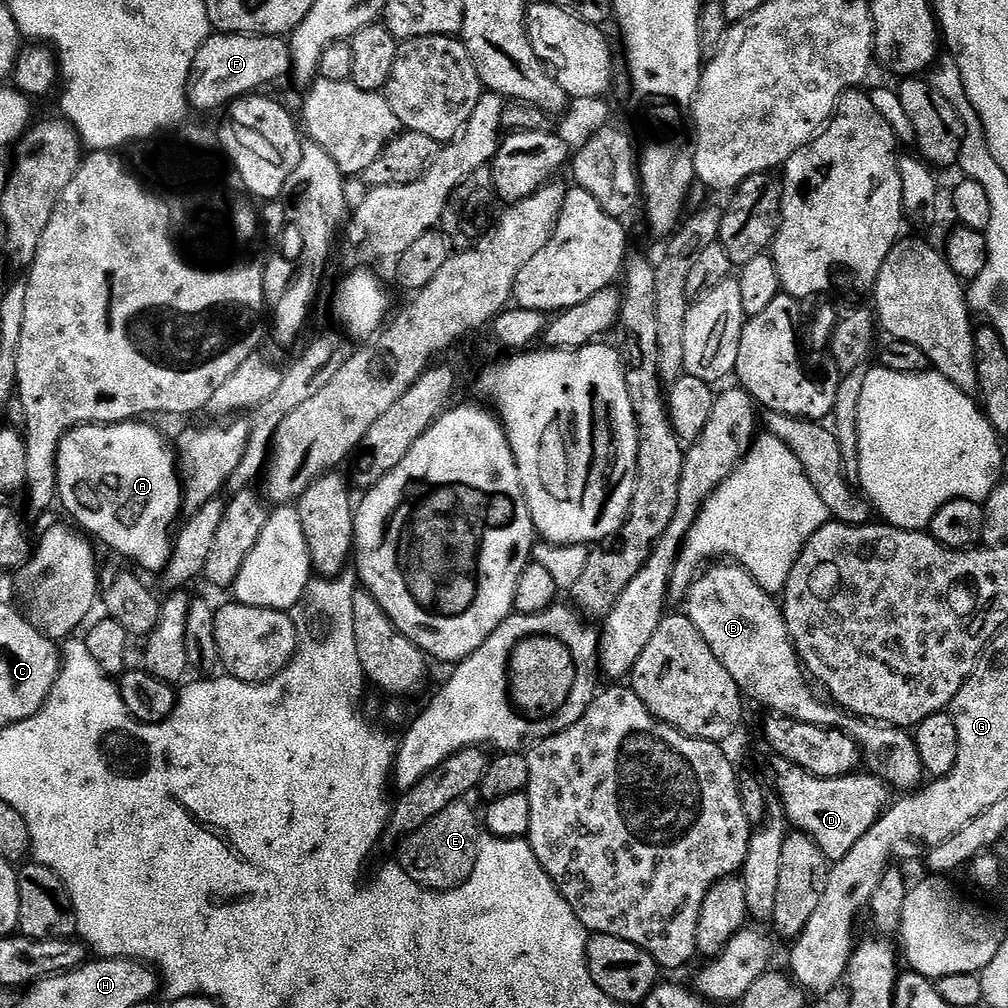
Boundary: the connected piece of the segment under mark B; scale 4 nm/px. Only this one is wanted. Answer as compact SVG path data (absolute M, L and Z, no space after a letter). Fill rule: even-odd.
M716 562L705 567L689 586L682 604L690 622L698 626L698 634L706 638L706 646L710 646L714 658L726 666L730 678L738 682L745 697L753 696L775 715L842 730L859 744L863 767L884 781L889 789L912 790L925 779L926 773L918 758L915 739L905 729L881 724L879 720L853 716L827 699L819 700L812 693L811 686L804 681L805 665L801 664L788 636L783 607L777 597L754 582L746 569L735 562Z

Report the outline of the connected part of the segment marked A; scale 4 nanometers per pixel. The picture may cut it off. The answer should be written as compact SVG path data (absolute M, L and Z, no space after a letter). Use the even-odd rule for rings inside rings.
M148 422L84 424L81 428L71 428L62 437L56 465L60 483L59 503L64 503L65 510L81 524L79 527L89 537L97 536L118 555L133 560L137 569L163 573L168 555L172 553L170 533L177 523L176 515L182 512L182 481L178 461L169 441L168 444L164 441L163 434L151 428Z

